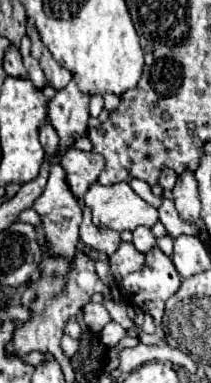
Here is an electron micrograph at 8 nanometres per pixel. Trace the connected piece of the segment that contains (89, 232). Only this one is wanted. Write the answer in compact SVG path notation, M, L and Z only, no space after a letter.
M83 207L83 221L79 227L79 237L87 247L107 257L111 257L111 253L115 253L121 245L119 233L115 233L113 229L99 229L91 223L91 211L87 207Z

